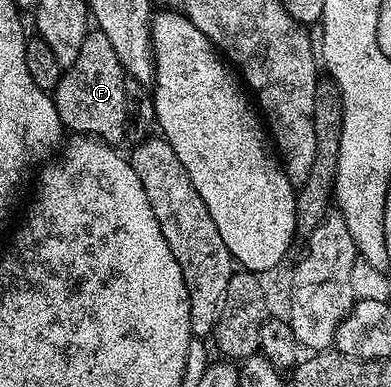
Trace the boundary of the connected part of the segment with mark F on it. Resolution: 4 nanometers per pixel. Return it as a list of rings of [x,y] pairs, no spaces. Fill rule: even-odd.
[[[97,28],[84,36],[84,45],[76,64],[65,67],[58,87],[52,92],[56,112],[67,131],[89,139],[98,138],[111,144],[121,143],[126,136],[126,71],[123,70],[116,51]]]

